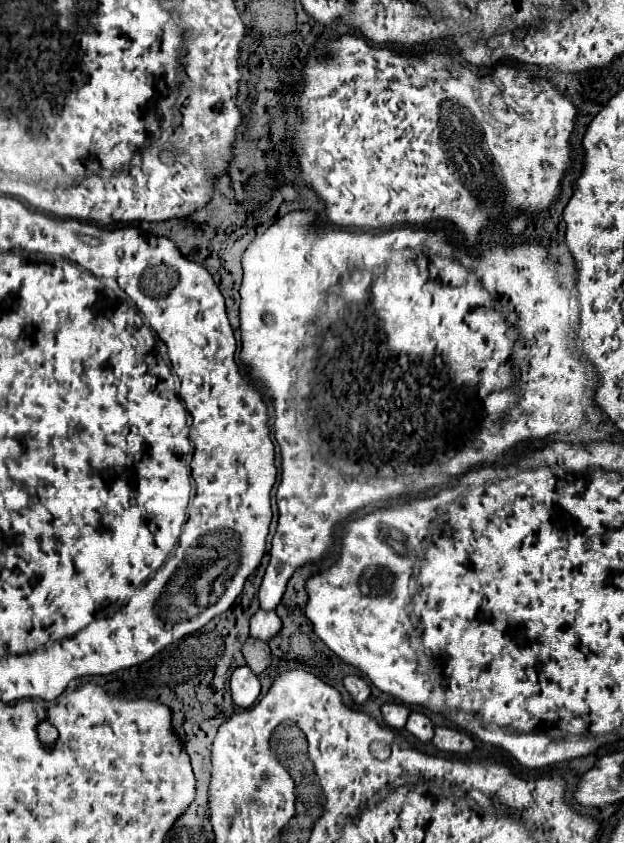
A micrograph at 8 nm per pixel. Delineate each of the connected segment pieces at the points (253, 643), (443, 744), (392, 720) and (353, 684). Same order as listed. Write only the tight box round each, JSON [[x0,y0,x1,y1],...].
[[243,638,271,674],[433,726,473,754],[381,702,409,728],[343,674,369,704]]

